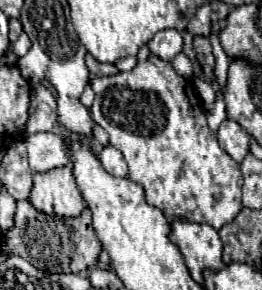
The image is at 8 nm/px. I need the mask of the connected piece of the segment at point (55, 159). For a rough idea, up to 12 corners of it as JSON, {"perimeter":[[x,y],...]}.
{"perimeter":[[54,132],[24,140],[32,172],[70,166],[68,148]]}

